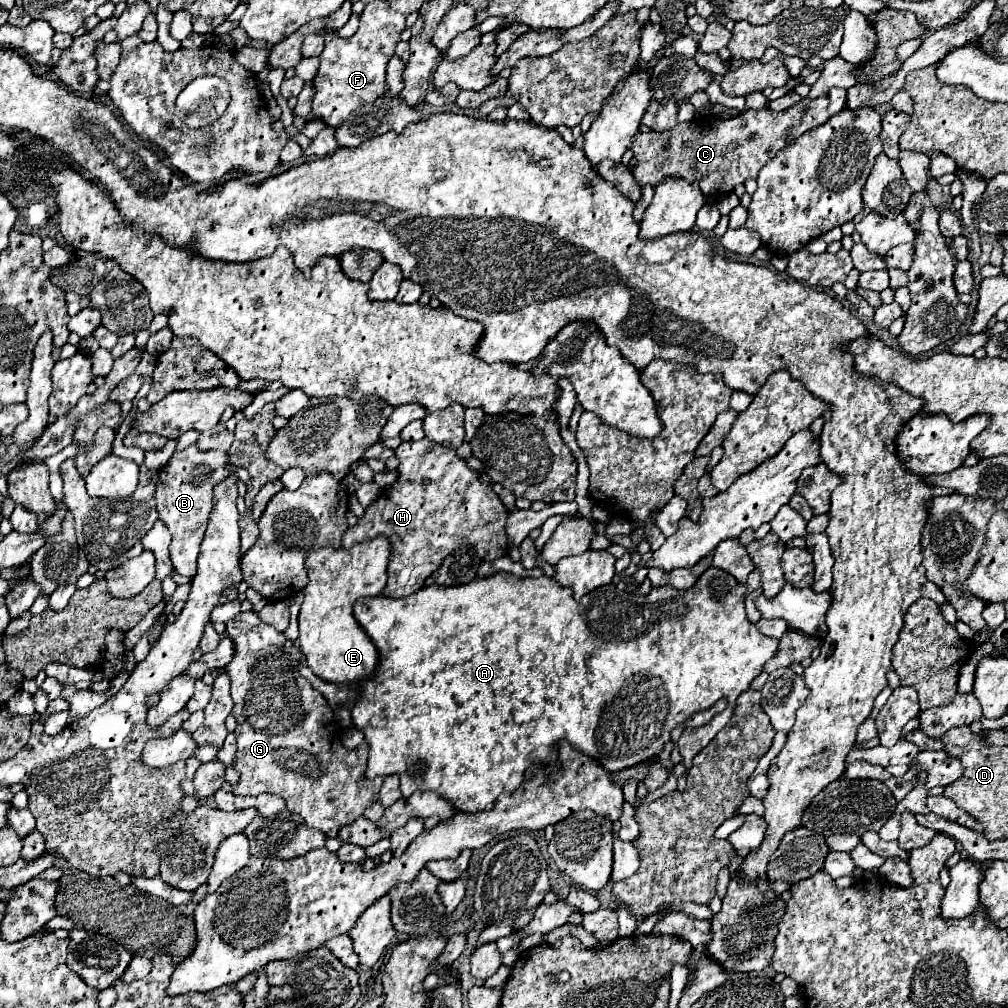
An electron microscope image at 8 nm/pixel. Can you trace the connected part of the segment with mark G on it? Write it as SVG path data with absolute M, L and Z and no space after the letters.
M254 611L238 613L226 621L226 633L234 641L234 659L224 669L230 677L230 691L234 699L232 715L236 717L236 739L238 751L232 769L240 773L240 781L232 785L234 795L260 795L274 793L286 801L288 811L298 813L304 823L312 829L320 829L326 837L338 837L340 829L362 817L364 809L378 801L378 791L383 777L366 779L366 759L368 745L358 745L356 749L346 749L334 729L334 715L326 699L298 675L298 651L296 643L278 633L272 625L260 621Z

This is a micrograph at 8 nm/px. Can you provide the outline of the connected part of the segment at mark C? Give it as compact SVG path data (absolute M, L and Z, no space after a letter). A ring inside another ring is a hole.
M824 93L818 99L800 99L782 113L764 109L746 111L732 119L696 117L688 123L678 123L668 131L638 133L630 147L636 157L632 175L640 187L656 187L668 177L678 177L690 183L698 181L700 191L708 199L728 195L748 177L756 177L772 157L776 157L784 147L792 145L802 133L822 125L830 117L826 107L828 99Z

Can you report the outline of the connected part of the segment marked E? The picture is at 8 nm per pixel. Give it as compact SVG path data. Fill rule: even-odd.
M376 537L358 543L352 551L344 549L316 549L308 557L308 585L304 587L304 603L300 607L300 649L306 657L306 665L316 677L334 683L362 683L376 675L380 655L372 639L362 631L354 619L352 607L360 597L380 595L386 587L386 567L390 557L388 539Z

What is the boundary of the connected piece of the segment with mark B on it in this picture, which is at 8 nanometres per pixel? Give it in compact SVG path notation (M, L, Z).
M190 445L182 451L174 451L170 461L158 471L158 483L154 493L156 509L172 535L170 559L180 575L186 577L196 575L196 559L208 525L208 515L212 511L212 499L214 499L212 489L214 485L218 485L228 477L228 459L230 457L224 451L216 449L202 451L196 445Z

